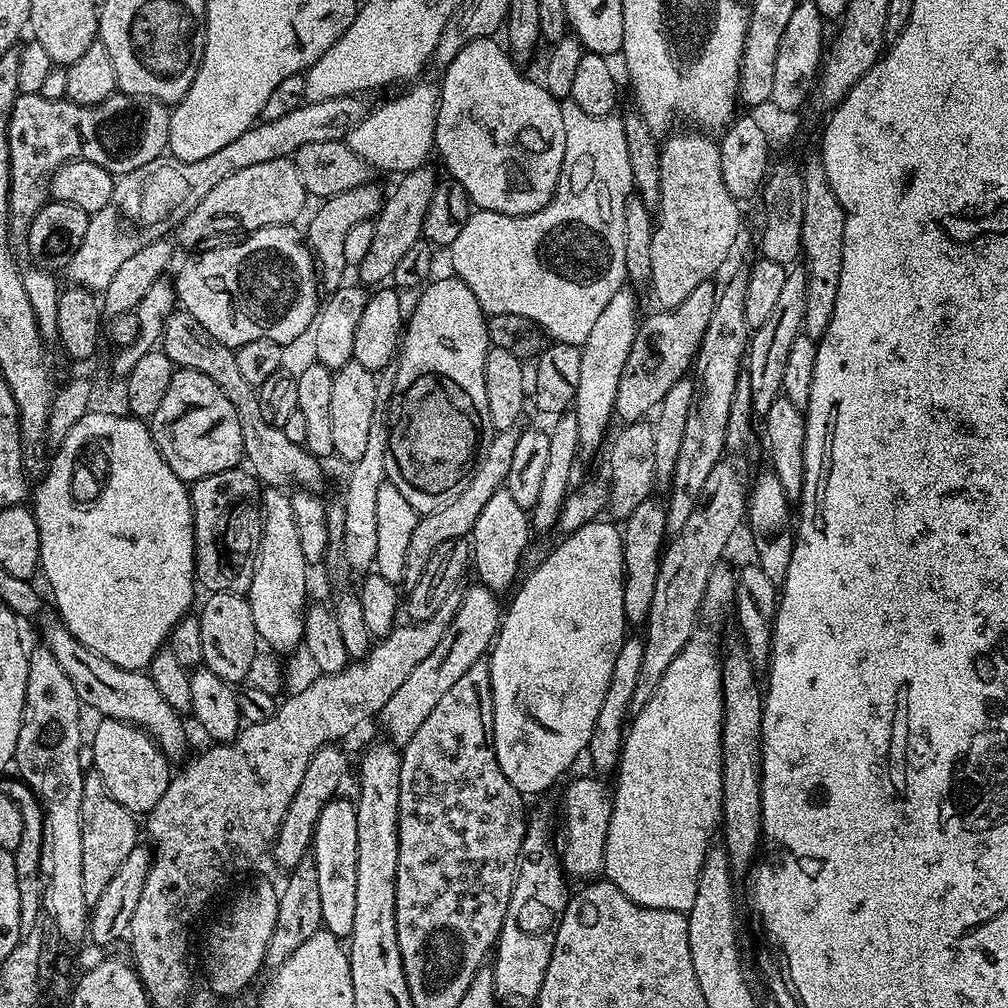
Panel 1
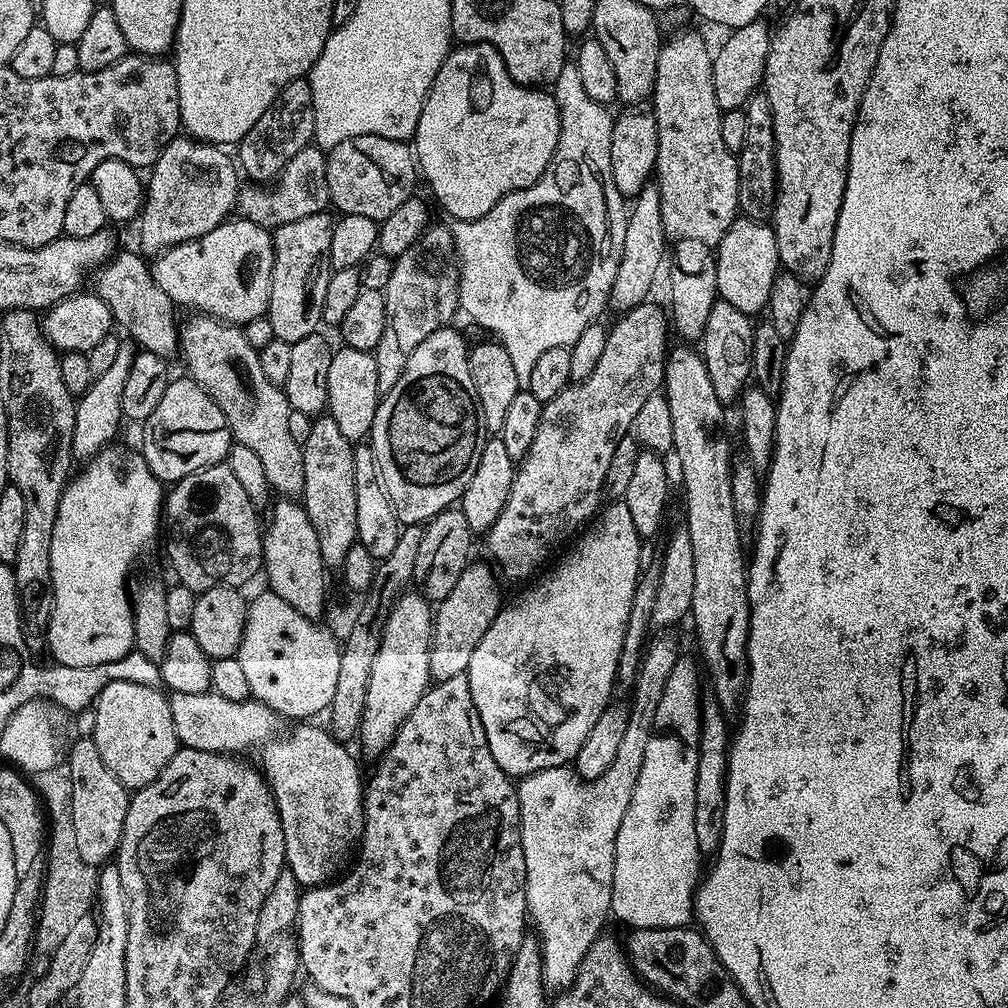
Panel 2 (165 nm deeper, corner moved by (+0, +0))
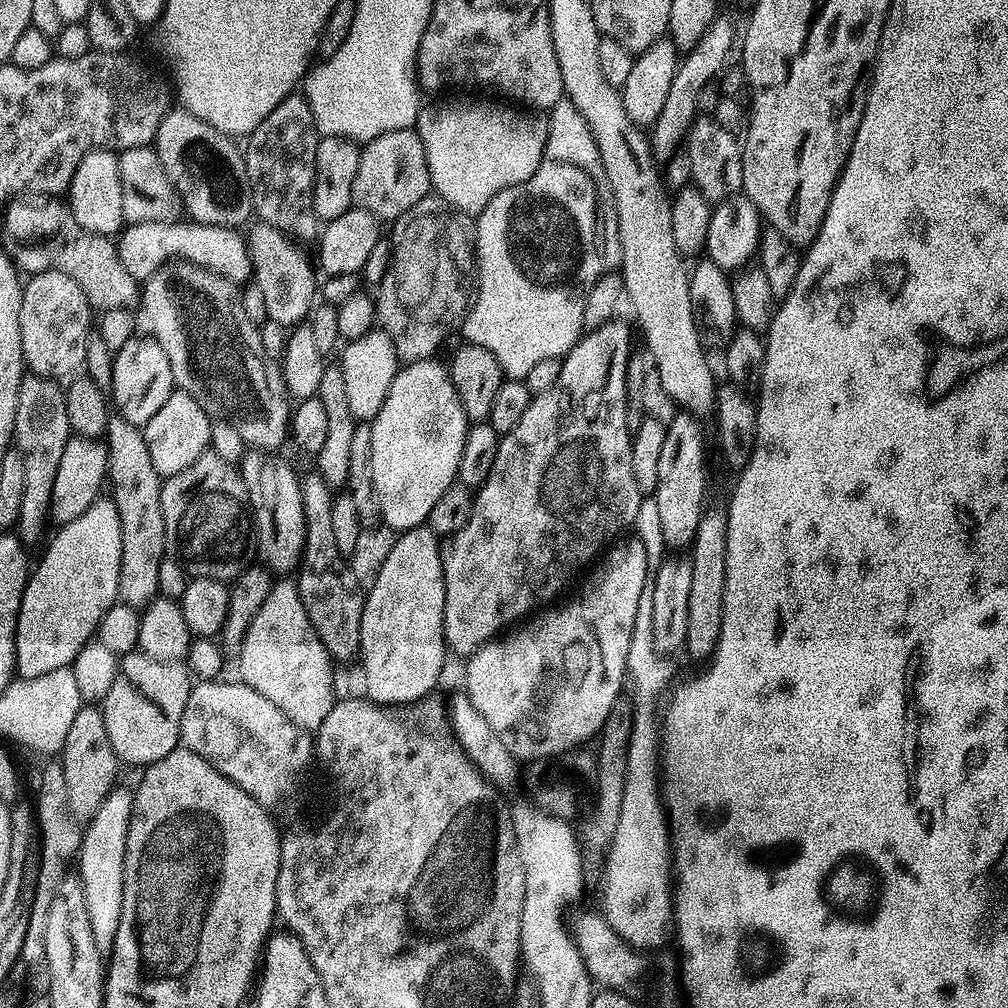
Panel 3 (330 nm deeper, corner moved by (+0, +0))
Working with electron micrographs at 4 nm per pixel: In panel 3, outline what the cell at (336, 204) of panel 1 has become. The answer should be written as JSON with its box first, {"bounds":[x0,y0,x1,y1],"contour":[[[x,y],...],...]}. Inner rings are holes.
{"bounds":[246,222,318,329],"contour":[[[256,222],[246,232],[246,243],[252,259],[252,280],[262,289],[268,319],[286,329],[307,321],[318,296],[318,272],[313,261],[311,264],[307,254],[300,249],[303,247],[291,236],[263,222]]]}

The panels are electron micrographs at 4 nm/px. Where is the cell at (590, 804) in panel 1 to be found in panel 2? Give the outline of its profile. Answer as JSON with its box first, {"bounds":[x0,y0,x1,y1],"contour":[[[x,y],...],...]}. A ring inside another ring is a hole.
{"bounds":[516,634,681,994],"contour":[[[668,634],[651,637],[640,662],[636,683],[631,689],[626,734],[620,741],[614,762],[610,762],[610,767],[602,775],[584,780],[571,767],[565,766],[538,770],[516,784],[522,854],[526,858],[528,916],[531,923],[532,920],[536,923],[535,935],[542,954],[544,986],[549,993],[559,994],[572,985],[582,958],[586,958],[592,943],[605,931],[604,923],[610,920],[618,826],[622,826],[626,806],[630,806],[630,794],[634,794],[634,786],[638,786],[638,774],[642,774],[642,761],[646,759],[646,746],[650,742],[654,714],[658,714],[658,702],[662,702],[662,690],[666,690],[666,678],[670,678],[670,670],[674,670],[674,662],[681,656],[679,646]]]}

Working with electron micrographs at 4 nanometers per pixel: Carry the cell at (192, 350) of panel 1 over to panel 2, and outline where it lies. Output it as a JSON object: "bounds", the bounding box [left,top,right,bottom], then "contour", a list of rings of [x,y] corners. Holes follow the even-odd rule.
{"bounds":[94,251,180,358],"contour":[[[117,251],[108,263],[103,264],[95,273],[94,291],[110,306],[110,314],[117,325],[129,332],[131,343],[150,354],[165,358],[177,355],[180,347],[180,329],[177,309],[172,299],[162,294],[162,286],[154,282],[149,261],[139,251]],[[176,311],[176,312],[175,312]]]}

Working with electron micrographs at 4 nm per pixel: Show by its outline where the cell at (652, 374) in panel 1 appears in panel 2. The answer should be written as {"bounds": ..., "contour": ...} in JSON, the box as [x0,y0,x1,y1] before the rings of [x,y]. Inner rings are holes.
{"bounds":[482,303,670,579],"contour":[[[650,303],[634,305],[620,316],[622,318],[616,325],[608,328],[606,350],[602,350],[602,358],[598,358],[598,366],[594,366],[590,378],[580,384],[569,383],[562,394],[544,404],[534,442],[530,442],[530,450],[519,461],[506,506],[502,506],[502,514],[498,514],[494,526],[482,536],[484,552],[489,556],[487,559],[504,571],[506,579],[535,577],[541,571],[539,568],[544,559],[559,544],[567,545],[597,515],[615,447],[623,436],[629,435],[634,418],[638,418],[638,410],[642,410],[642,402],[657,395],[664,383],[664,366],[668,363],[670,351],[670,320],[665,309],[663,312],[658,305]]]}

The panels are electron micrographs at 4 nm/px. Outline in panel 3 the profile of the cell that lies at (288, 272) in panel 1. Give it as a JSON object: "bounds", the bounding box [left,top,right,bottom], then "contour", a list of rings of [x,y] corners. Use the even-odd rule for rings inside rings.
{"bounds":[116,222,252,286],"contour":[[[138,222],[128,224],[119,233],[116,240],[118,258],[122,258],[122,266],[126,266],[128,273],[137,282],[149,280],[162,265],[177,258],[188,260],[219,276],[225,276],[237,286],[252,280],[252,259],[248,253],[245,237],[236,228],[193,222],[180,223]]]}

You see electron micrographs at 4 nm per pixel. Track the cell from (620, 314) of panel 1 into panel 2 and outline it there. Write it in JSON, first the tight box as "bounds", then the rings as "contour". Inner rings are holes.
{"bounds":[609,184,667,312],"contour":[[[649,184],[633,199],[632,204],[634,204],[634,206],[632,208],[631,205],[629,211],[625,241],[623,242],[622,254],[619,258],[618,270],[615,272],[614,282],[611,284],[611,298],[609,300],[609,303],[614,308],[616,306],[620,308],[619,311],[622,312],[628,311],[633,308],[634,305],[643,303],[649,297],[647,294],[656,280],[663,258],[665,261],[667,249],[665,244],[667,243],[667,236],[662,226],[661,196],[659,188],[654,184]]]}

